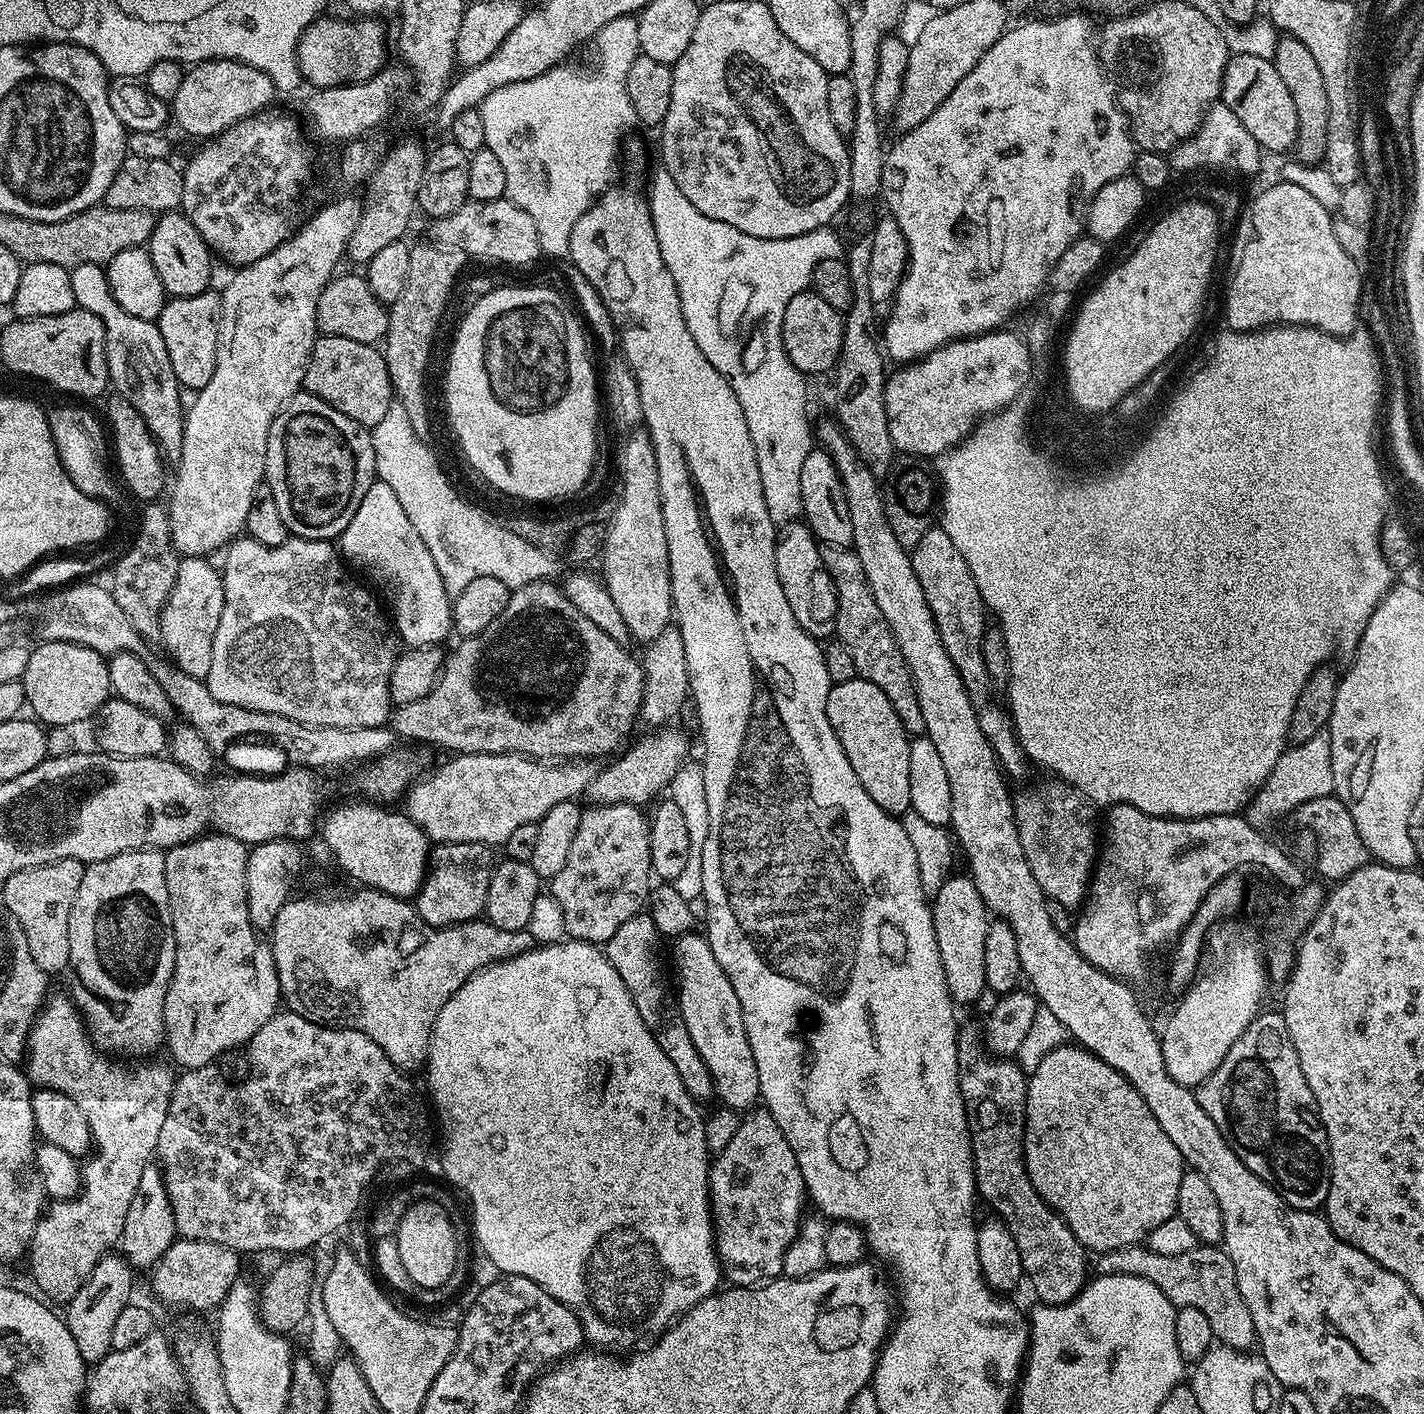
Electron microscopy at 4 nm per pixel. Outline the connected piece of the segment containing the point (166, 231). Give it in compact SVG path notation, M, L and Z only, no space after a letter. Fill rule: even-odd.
M168 210L165 216L156 216L156 225L147 242L150 262L162 278L165 293L172 298L194 298L194 294L209 291L212 285L212 260L214 253L208 243L194 230L194 222L186 218L183 211Z

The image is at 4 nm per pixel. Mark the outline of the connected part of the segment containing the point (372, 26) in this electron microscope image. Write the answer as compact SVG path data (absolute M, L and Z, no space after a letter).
M328 14L321 15L302 34L296 47L296 61L301 77L312 83L313 89L338 88L341 84L361 84L378 75L385 67L388 44L384 41L384 28L376 18L348 18L331 20Z

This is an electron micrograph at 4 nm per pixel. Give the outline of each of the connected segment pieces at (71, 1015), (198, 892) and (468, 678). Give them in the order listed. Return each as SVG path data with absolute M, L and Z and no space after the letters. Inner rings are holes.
M49 999L36 1015L28 1035L26 1075L33 1085L58 1090L78 1105L78 1110L86 1114L94 1145L82 1164L80 1193L71 1200L52 1200L40 1213L40 1221L32 1235L32 1280L40 1287L39 1295L53 1305L67 1305L74 1294L78 1294L82 1282L86 1282L90 1270L94 1270L100 1259L119 1245L130 1202L134 1202L138 1178L142 1178L142 1170L146 1170L153 1159L158 1146L158 1133L166 1122L166 1110L170 1110L174 1072L164 1064L152 1064L156 1062L136 1062L133 1068L127 1068L119 1062L124 1063L109 1058L93 1044L92 1037L84 1027L84 1017L77 1012L71 999Z
M205 834L197 836L196 839L179 844L164 852L166 862L166 890L170 898L170 914L172 915L172 929L174 930L174 942L176 943L176 957L174 958L174 974L170 986L166 990L166 1002L164 1003L164 1034L166 1037L166 1052L169 1052L181 1065L181 1069L201 1068L207 1064L219 1061L223 1052L231 1048L247 1045L249 1040L270 1022L282 1004L280 994L280 983L276 973L276 963L272 957L272 945L267 939L264 940L261 933L250 922L250 914L246 910L246 874L248 873L249 849L241 840L235 840L229 836L219 834Z
M551 579L535 580L533 584L527 584L515 589L506 602L506 610L482 630L482 634L470 636L459 641L453 652L447 653L444 666L440 669L440 676L436 679L436 685L426 694L426 698L418 698L418 702L406 702L399 705L390 717L390 727L401 741L417 740L420 744L437 744L440 748L449 748L449 753L463 754L466 752L493 752L494 754L519 754L529 758L535 758L541 762L552 762L557 758L597 758L596 756L608 756L611 752L621 751L620 743L632 732L632 727L638 724L640 703L644 697L644 669L641 661L636 660L627 651L627 647L614 642L610 634L598 630L590 618L586 618L566 598L563 587Z

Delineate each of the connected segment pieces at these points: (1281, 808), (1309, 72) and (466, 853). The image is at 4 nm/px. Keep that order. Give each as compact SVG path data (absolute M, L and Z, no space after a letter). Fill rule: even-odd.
M1323 731L1307 739L1306 742L1291 745L1280 753L1278 762L1257 790L1251 802L1244 809L1247 821L1257 826L1271 818L1284 814L1291 815L1298 805L1313 801L1333 793L1333 766L1330 763L1330 742L1328 734Z
M1284 34L1277 42L1276 57L1273 61L1282 82L1290 91L1294 108L1298 113L1298 139L1294 149L1297 161L1303 164L1317 165L1324 157L1326 131L1329 129L1329 102L1327 101L1326 82L1318 61L1310 55L1310 49L1298 42L1298 38Z
M478 842L436 844L430 852L428 875L414 897L417 914L435 928L448 928L452 924L483 917L494 867L492 852L489 845Z

